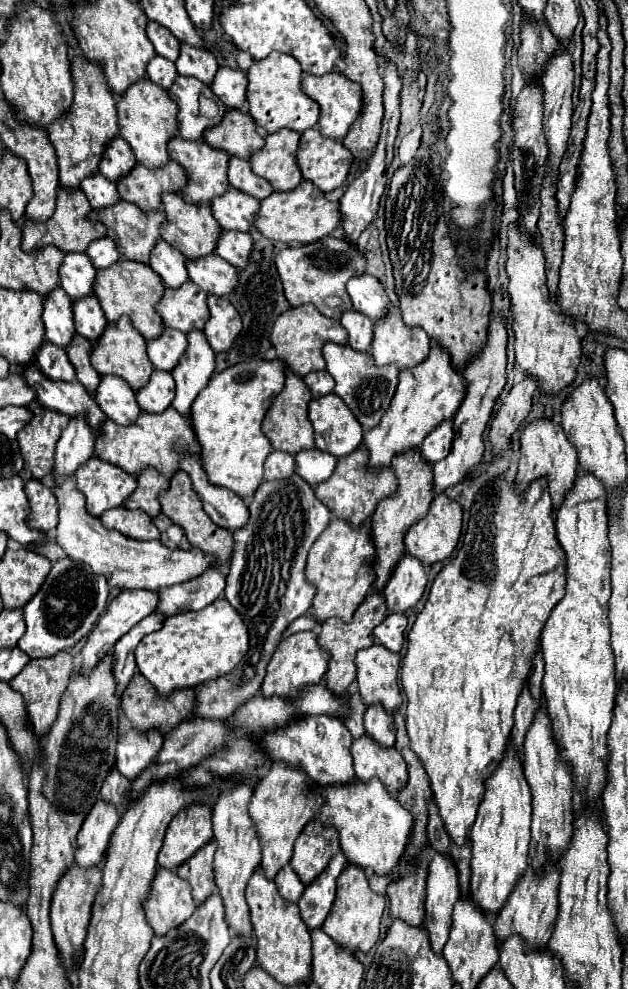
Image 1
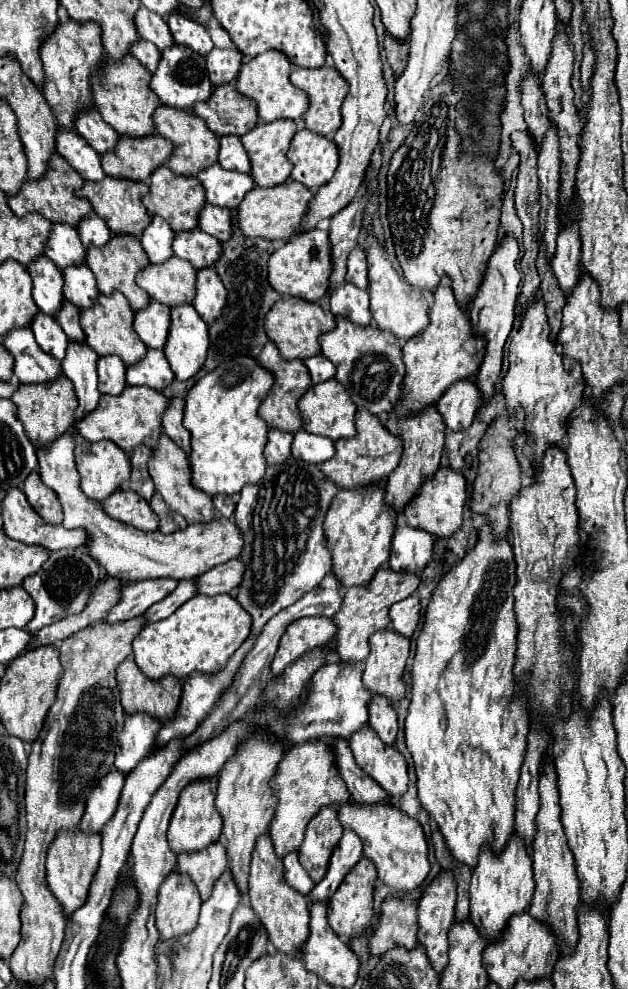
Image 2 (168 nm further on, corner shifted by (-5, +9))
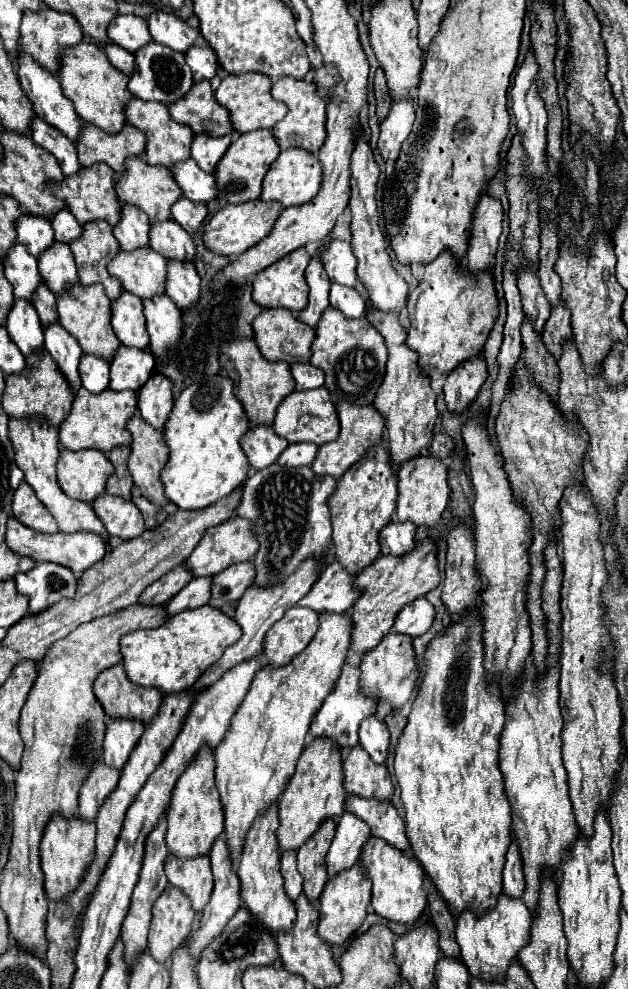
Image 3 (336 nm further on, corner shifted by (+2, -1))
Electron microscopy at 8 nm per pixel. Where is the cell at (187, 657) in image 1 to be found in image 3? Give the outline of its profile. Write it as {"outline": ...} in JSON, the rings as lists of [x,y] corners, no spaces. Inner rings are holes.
{"outline":[[[209,604],[179,612],[153,630],[135,630],[121,638],[123,666],[131,682],[159,688],[163,694],[187,690],[223,652],[239,640],[239,624]]]}

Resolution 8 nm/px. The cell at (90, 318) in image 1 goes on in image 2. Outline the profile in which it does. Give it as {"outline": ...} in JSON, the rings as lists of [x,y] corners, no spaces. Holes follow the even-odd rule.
{"outline":[[[82,262],[80,266],[68,266],[62,270],[64,278],[64,298],[70,300],[78,308],[90,308],[92,300],[98,298],[98,288],[96,288],[96,278],[92,270]]]}

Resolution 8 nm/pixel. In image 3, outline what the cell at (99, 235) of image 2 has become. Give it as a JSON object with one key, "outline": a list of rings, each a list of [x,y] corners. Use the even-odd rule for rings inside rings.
{"outline":[[[67,208],[53,216],[51,226],[55,230],[55,240],[61,244],[71,244],[73,240],[77,240],[81,236],[81,230],[83,230],[83,226],[75,220],[75,216],[71,216],[71,212]]]}

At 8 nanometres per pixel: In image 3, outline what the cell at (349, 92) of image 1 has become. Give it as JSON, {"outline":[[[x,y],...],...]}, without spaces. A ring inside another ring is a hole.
{"outline":[[[283,78],[283,80],[277,80],[271,88],[271,96],[279,102],[285,102],[289,112],[287,116],[273,128],[273,134],[281,146],[281,150],[287,150],[287,148],[305,148],[309,152],[317,152],[323,142],[325,142],[325,100],[319,96],[317,88],[313,82],[307,82],[307,80],[295,80],[295,78]]]}

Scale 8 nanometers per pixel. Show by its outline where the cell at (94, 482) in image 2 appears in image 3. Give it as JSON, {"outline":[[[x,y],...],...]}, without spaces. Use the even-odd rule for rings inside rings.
{"outline":[[[61,450],[57,480],[63,492],[75,500],[93,502],[105,492],[107,476],[115,472],[113,464],[101,450]]]}

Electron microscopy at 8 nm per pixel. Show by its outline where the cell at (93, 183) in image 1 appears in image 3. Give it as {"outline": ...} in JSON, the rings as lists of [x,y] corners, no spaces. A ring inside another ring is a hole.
{"outline":[[[35,118],[31,138],[35,140],[37,146],[41,146],[43,150],[51,152],[57,158],[65,176],[75,176],[81,170],[75,144],[67,136],[63,136],[63,132],[59,132],[57,128],[49,126],[41,118]]]}

